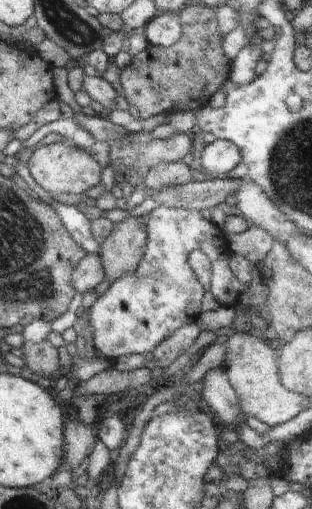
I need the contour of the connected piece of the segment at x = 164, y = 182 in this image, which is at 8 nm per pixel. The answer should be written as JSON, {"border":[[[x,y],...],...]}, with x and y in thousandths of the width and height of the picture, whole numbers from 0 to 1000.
{"border":[[[513,318],[481,326],[468,338],[462,363],[481,365],[487,373],[551,369],[551,365],[587,365],[619,356],[619,330],[580,318]]]}

